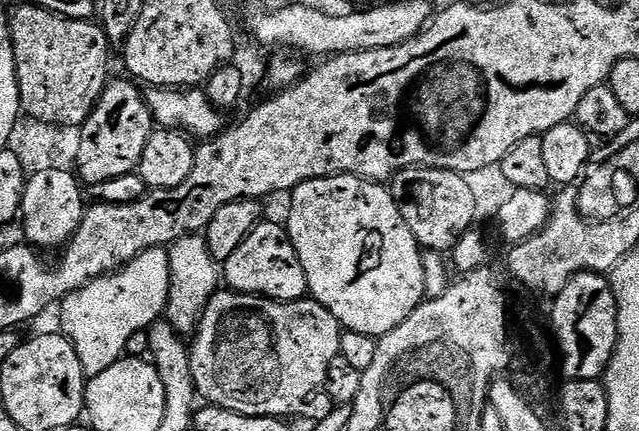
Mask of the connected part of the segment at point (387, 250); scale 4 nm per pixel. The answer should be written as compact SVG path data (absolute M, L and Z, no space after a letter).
M334 174L331 178L313 178L300 184L292 191L289 198L290 219L285 219L284 225L290 234L291 244L296 248L296 256L300 256L300 268L304 268L309 297L324 308L328 308L328 312L332 312L332 316L338 321L338 325L342 327L343 331L362 333L366 337L377 340L383 338L388 332L392 332L392 328L404 324L404 320L408 320L408 316L412 316L412 312L417 306L422 305L426 298L426 292L421 249L416 236L412 236L408 224L404 224L404 216L400 216L400 208L385 185L370 182L367 178L357 178L351 174Z

